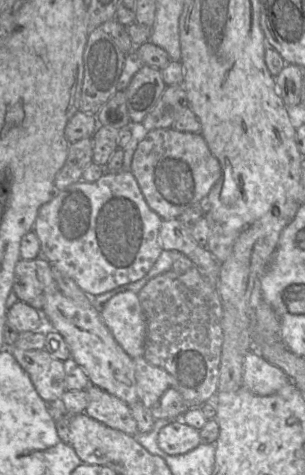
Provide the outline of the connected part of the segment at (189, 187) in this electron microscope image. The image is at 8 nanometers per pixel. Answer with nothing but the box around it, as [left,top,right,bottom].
[131,128,222,220]

